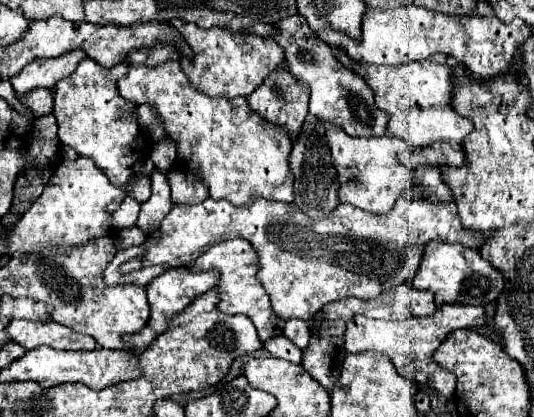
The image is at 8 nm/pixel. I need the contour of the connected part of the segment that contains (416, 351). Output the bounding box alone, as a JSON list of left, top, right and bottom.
[346,305,486,399]

